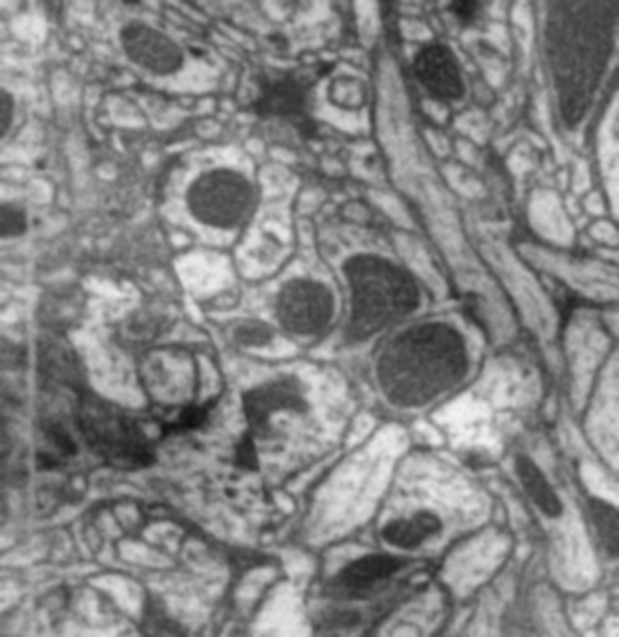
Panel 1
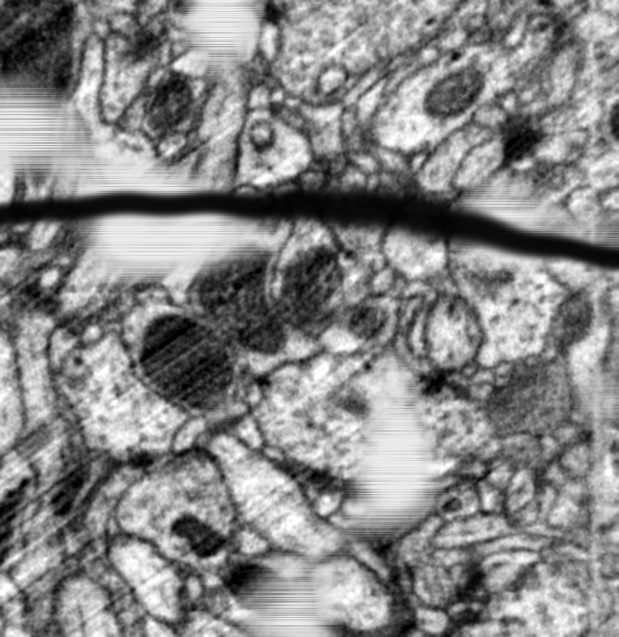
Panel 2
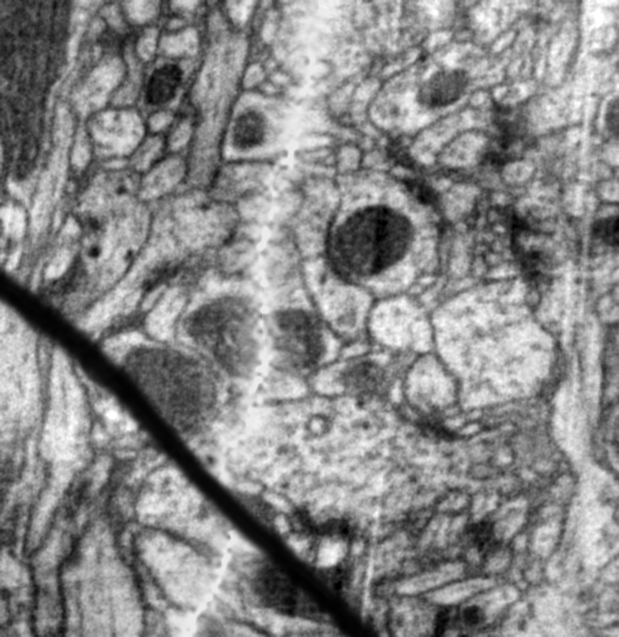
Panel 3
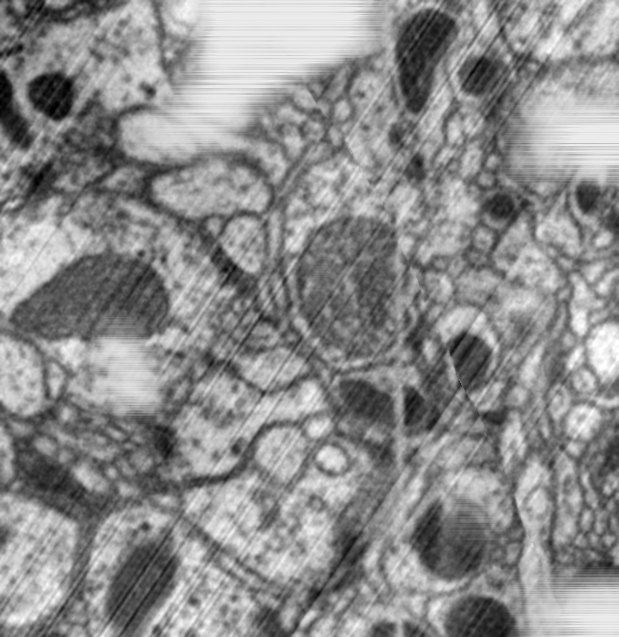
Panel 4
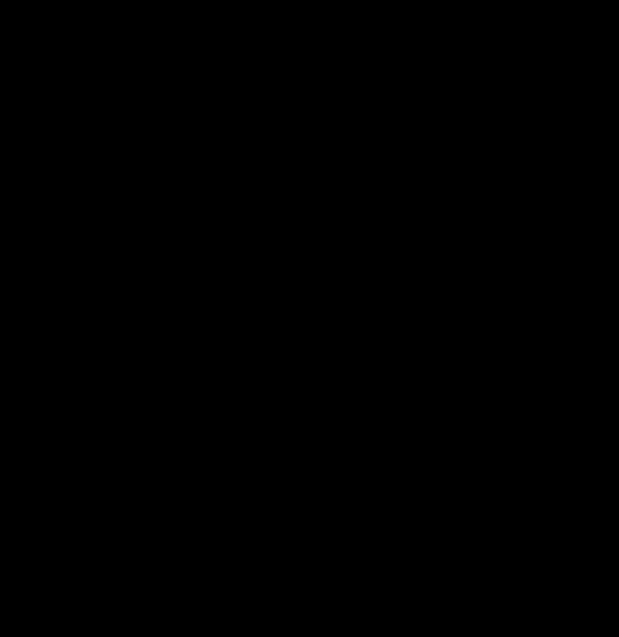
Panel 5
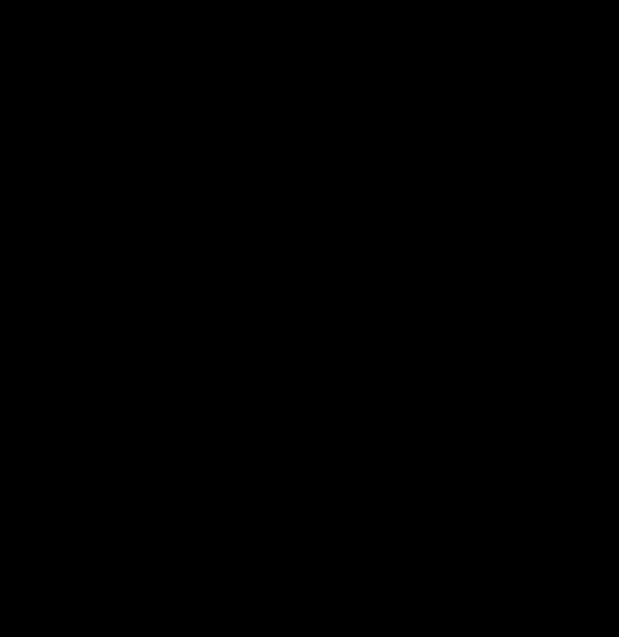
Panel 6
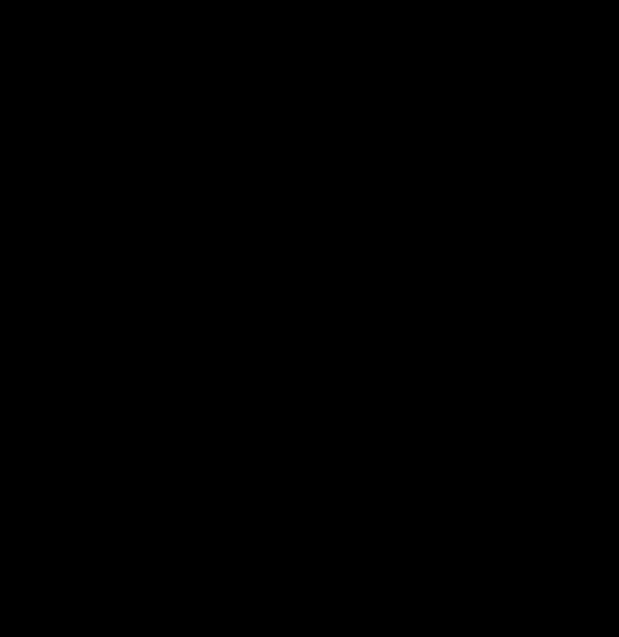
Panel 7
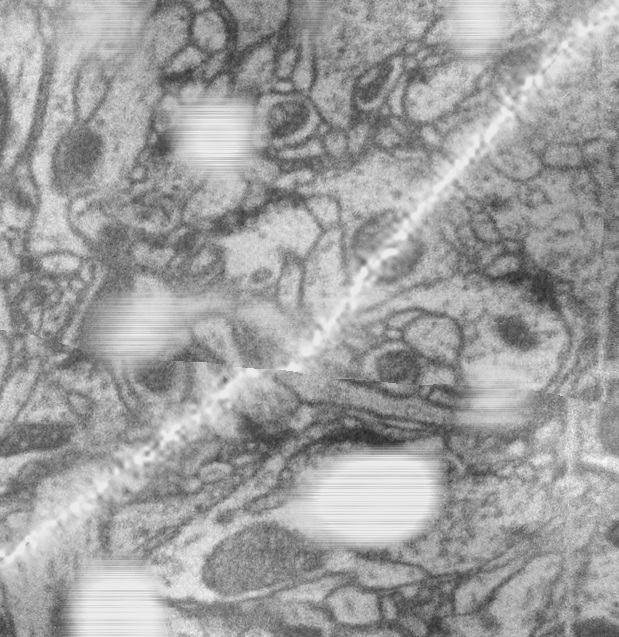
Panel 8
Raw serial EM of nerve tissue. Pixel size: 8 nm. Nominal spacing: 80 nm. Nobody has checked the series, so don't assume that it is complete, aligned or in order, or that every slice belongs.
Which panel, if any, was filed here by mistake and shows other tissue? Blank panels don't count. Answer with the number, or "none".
4

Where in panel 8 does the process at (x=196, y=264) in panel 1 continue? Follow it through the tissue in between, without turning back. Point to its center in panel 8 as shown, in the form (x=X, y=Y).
(x=436, y=340)

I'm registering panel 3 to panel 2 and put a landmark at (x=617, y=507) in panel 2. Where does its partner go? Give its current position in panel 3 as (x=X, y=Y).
(x=601, y=543)

